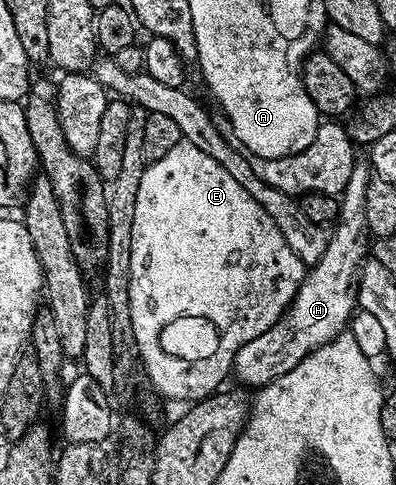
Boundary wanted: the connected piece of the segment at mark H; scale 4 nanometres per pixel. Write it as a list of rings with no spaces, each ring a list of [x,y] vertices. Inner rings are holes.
[[[356,163],[353,174],[349,174],[349,186],[345,186],[342,197],[339,200],[339,221],[334,225],[330,233],[327,247],[323,250],[323,256],[317,263],[310,265],[309,271],[299,287],[297,294],[291,299],[287,311],[279,317],[279,320],[265,334],[253,338],[253,342],[245,342],[241,350],[237,350],[233,365],[233,376],[236,376],[243,385],[251,390],[259,390],[268,384],[272,384],[281,374],[289,374],[293,366],[297,366],[309,354],[313,354],[321,346],[331,343],[339,337],[339,333],[350,325],[353,313],[357,308],[356,284],[359,269],[363,267],[369,256],[369,233],[367,219],[365,218],[365,190],[369,186],[373,173],[366,163]]]

